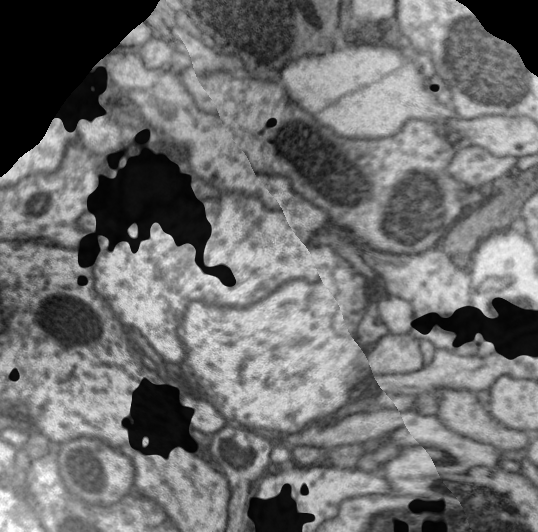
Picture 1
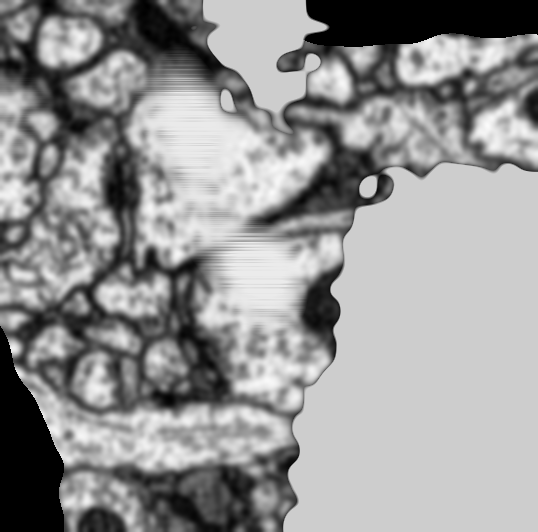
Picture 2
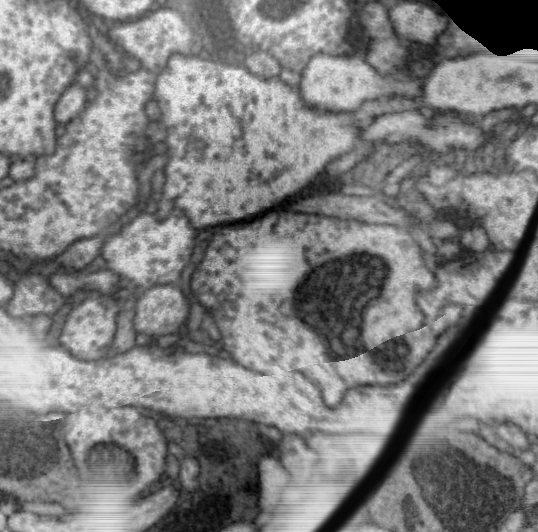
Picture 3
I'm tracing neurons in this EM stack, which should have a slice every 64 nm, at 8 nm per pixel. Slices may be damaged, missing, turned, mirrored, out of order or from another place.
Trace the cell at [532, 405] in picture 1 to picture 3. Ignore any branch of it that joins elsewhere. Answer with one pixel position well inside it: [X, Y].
[90, 327]

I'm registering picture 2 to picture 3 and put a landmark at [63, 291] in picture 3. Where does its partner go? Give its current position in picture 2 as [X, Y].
[74, 338]

